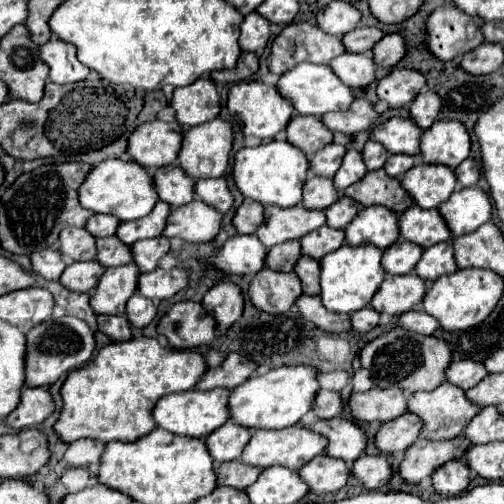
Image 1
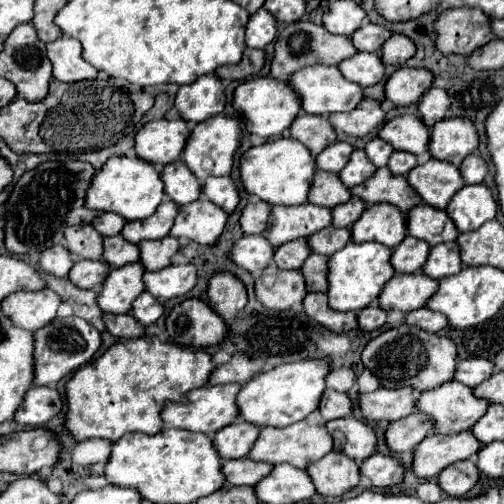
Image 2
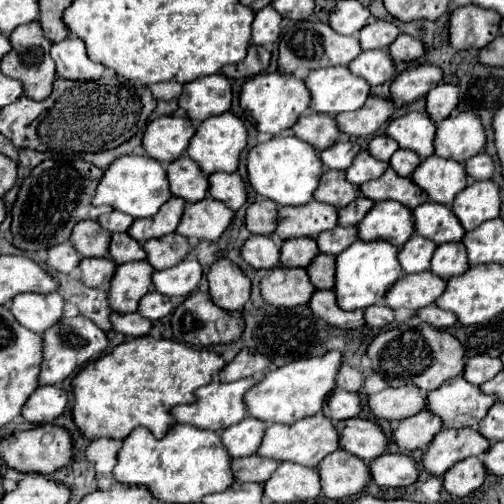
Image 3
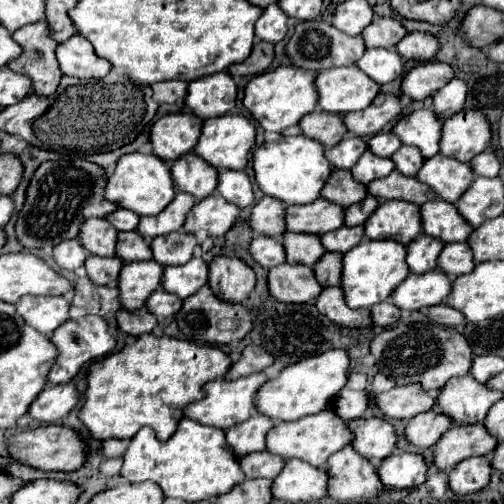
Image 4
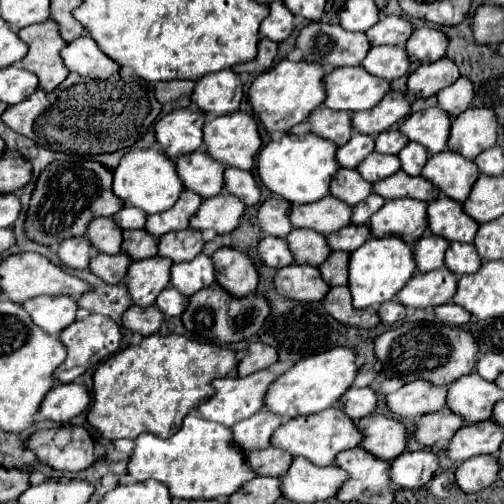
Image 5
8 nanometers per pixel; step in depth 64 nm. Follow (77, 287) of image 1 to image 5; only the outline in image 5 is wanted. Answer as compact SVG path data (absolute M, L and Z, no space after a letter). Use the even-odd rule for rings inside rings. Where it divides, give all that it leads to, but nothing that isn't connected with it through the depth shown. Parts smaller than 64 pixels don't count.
M124 252L114 254L114 256L96 254L90 260L90 270L98 278L102 278L104 282L108 282L108 284L120 284L126 278L130 262L132 262L132 258L128 254L124 254Z

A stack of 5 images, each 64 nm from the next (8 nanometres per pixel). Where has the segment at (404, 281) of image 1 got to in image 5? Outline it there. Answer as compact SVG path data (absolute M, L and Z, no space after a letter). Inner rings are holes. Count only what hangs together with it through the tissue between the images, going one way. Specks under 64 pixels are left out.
M438 268L432 272L418 272L408 280L406 288L398 292L398 300L406 308L436 308L454 298L458 288L458 278L448 268Z

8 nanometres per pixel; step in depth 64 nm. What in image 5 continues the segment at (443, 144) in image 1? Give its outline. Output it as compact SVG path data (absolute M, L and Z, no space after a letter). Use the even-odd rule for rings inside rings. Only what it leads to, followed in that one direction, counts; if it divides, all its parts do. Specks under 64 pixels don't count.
M468 108L452 120L448 150L474 160L480 152L492 148L498 138L498 118L488 108Z

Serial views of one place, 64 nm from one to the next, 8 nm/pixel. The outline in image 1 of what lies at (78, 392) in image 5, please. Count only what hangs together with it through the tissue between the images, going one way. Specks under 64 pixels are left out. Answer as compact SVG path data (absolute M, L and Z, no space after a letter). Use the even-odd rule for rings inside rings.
M24 388L20 404L4 420L6 426L22 430L44 422L54 412L54 400L46 388Z

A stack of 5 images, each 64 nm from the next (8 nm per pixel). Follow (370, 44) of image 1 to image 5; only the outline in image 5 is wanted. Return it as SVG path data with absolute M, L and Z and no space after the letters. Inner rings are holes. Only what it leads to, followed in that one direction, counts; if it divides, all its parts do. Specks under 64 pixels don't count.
M382 16L378 24L374 24L366 36L372 46L382 46L382 44L396 44L404 46L416 26L406 18L406 16Z

